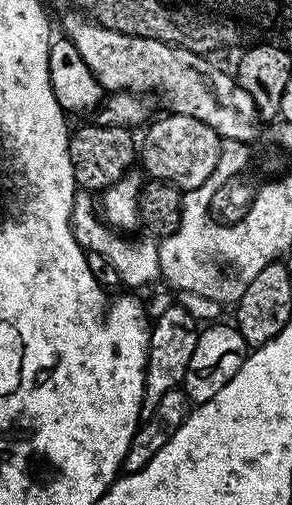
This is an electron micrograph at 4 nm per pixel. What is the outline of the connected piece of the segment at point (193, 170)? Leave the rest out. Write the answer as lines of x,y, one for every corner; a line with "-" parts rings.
167,113
156,120
145,129
147,132
138,148
140,166
145,175
172,184
181,192
205,187
219,162
222,142
217,132
189,115

